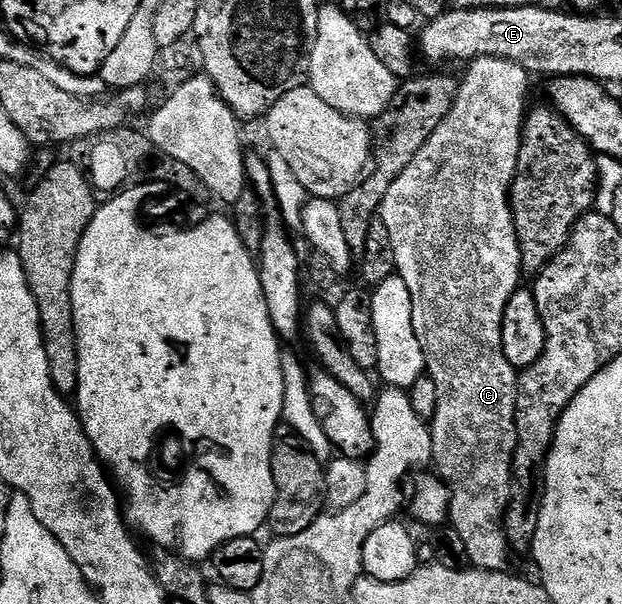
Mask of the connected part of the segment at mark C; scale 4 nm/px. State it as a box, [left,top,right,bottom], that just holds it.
[379,57,531,571]

